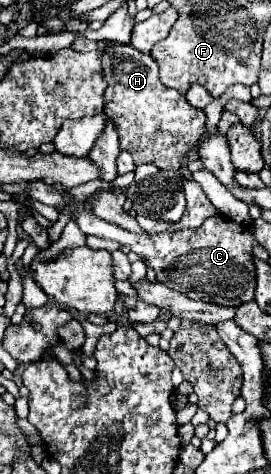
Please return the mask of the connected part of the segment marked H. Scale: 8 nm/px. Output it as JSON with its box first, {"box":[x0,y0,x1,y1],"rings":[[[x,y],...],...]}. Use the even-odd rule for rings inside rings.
{"box":[100,42,204,170],"rings":[[[106,42],[106,50],[100,54],[102,60],[102,76],[108,82],[104,92],[104,112],[114,122],[116,132],[120,136],[122,150],[130,152],[136,164],[156,164],[162,170],[178,170],[182,156],[196,144],[200,134],[204,132],[204,112],[188,106],[182,92],[174,88],[166,88],[158,78],[158,66],[150,54],[140,54],[132,50],[130,44]]]}

